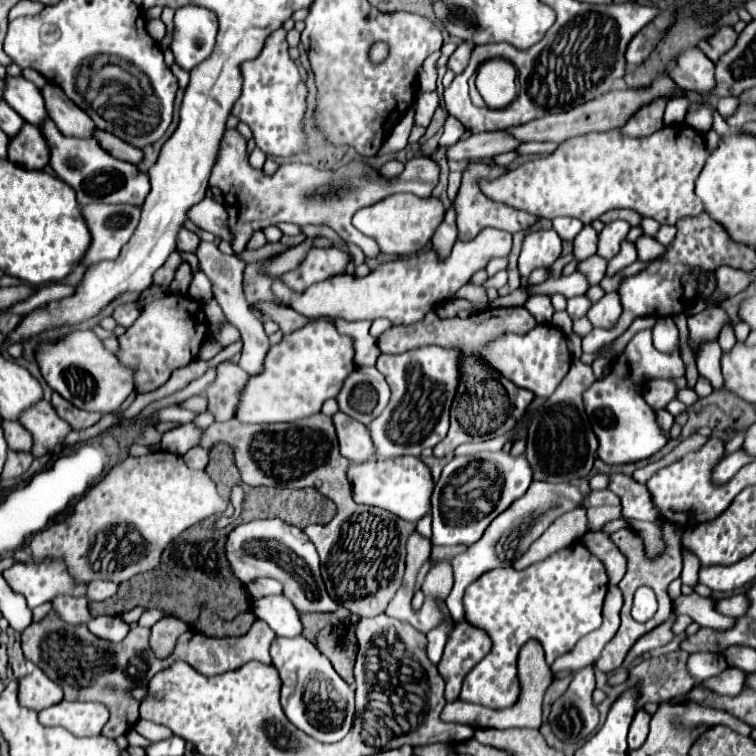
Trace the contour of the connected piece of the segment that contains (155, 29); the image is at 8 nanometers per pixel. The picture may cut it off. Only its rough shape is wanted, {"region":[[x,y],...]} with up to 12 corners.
{"region":[[162,20],[148,22],[148,34],[162,42],[166,24]]}

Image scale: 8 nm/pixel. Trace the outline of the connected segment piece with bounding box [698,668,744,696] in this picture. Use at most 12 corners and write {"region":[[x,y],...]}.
{"region":[[728,668],[712,680],[698,682],[716,694],[736,696],[744,686],[744,674]]}

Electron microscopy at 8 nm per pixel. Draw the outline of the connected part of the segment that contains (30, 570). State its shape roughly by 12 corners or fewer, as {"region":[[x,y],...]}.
{"region":[[62,560],[16,564],[4,570],[28,608],[58,594],[86,596]]}

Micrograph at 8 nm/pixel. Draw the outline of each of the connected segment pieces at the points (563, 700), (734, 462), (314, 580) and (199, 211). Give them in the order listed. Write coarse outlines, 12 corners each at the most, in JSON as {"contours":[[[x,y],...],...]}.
{"contours":[[[594,668],[572,676],[554,702],[550,726],[578,744],[596,730]],[[744,450],[726,456],[712,470],[714,486],[724,486],[744,464],[752,462]],[[278,518],[240,524],[226,558],[244,584],[270,576],[298,612],[334,612],[318,552]],[[204,198],[188,220],[222,240],[232,240],[224,206]]]}

